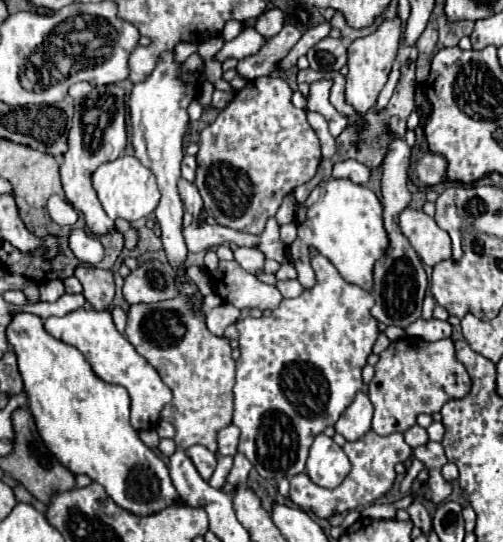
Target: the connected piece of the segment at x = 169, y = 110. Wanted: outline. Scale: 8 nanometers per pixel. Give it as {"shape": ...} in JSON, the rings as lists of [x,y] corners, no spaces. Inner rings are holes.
{"shape":[[[165,51],[155,67],[155,71],[143,81],[135,83],[129,99],[131,113],[131,145],[135,149],[135,157],[149,167],[161,191],[161,201],[155,209],[155,217],[161,225],[161,241],[167,253],[167,259],[173,269],[183,269],[183,259],[187,255],[185,239],[181,235],[181,219],[183,219],[183,201],[177,191],[177,181],[181,179],[181,159],[183,159],[183,135],[189,129],[187,105],[197,95],[197,85],[183,85],[177,79],[177,63],[173,61],[173,53]]]}

